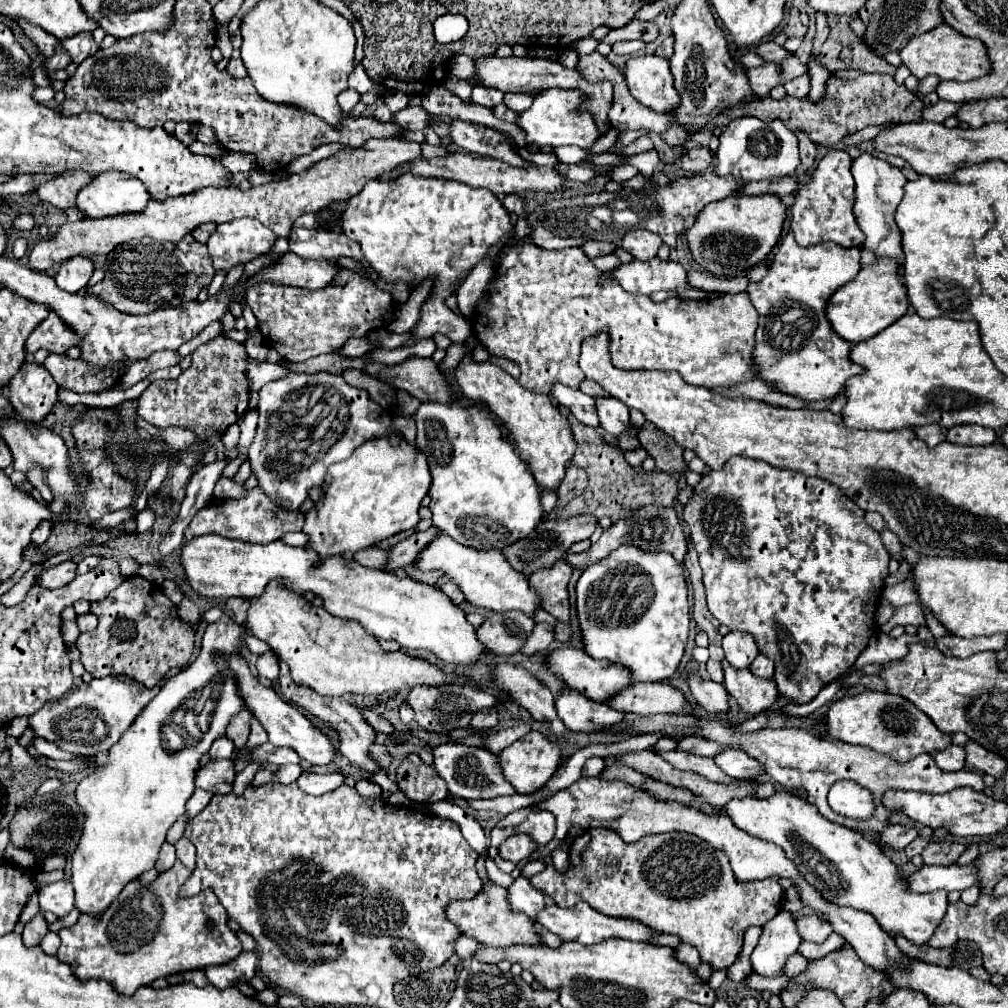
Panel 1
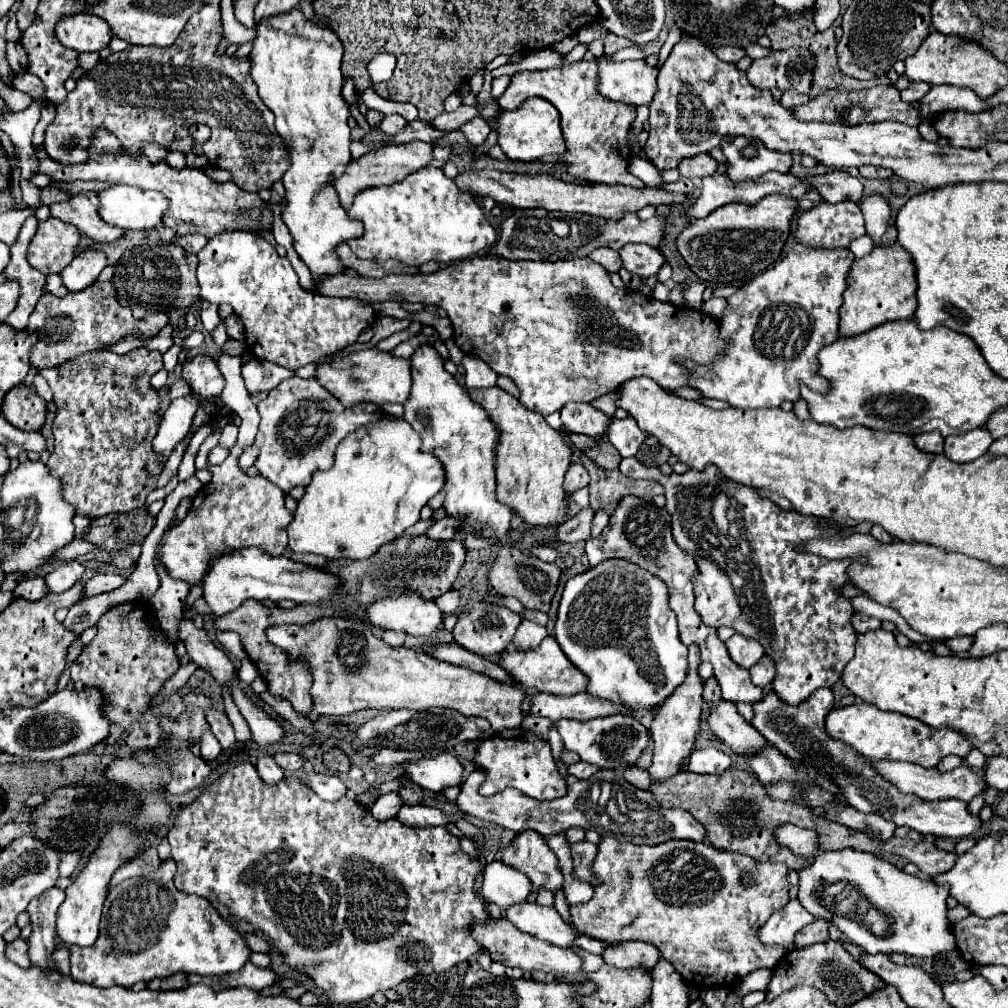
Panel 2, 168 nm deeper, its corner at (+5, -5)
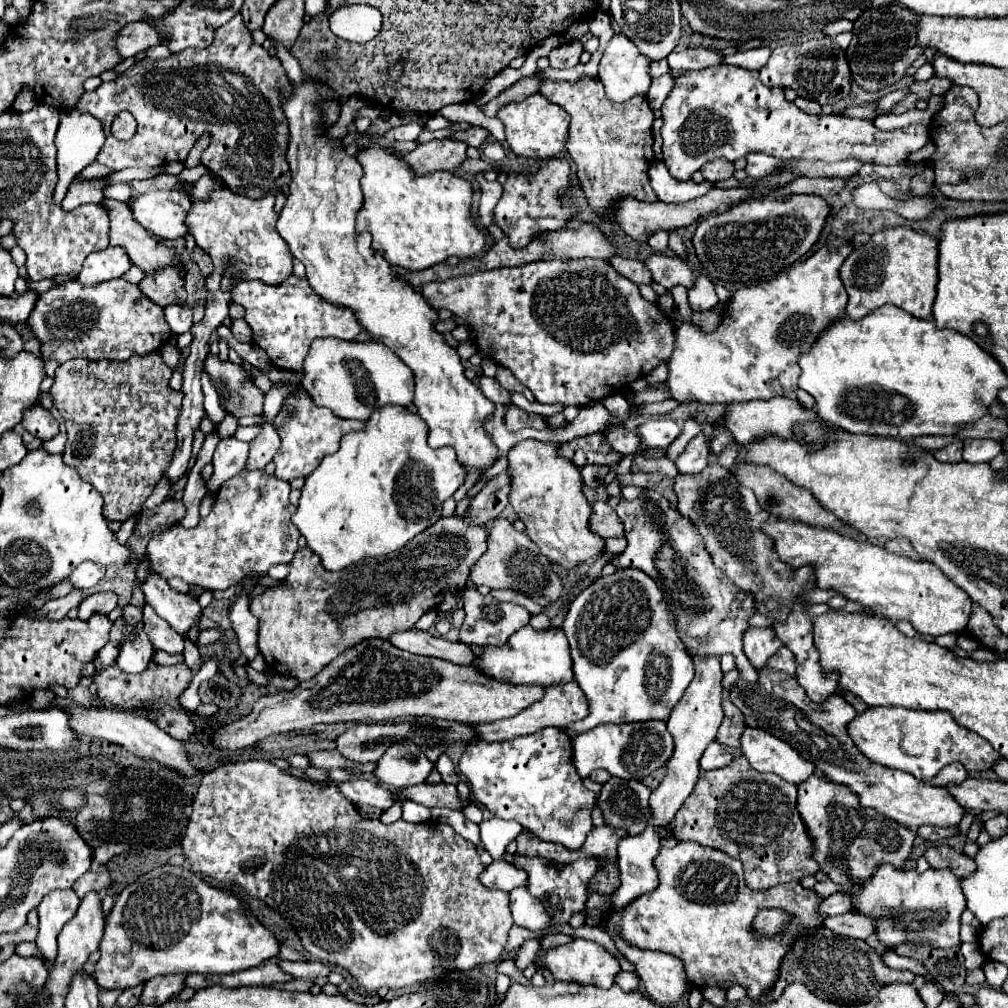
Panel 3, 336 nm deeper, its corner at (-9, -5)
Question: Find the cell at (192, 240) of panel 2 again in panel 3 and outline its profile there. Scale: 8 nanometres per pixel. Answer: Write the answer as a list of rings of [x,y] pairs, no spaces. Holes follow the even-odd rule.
[[[187,235],[185,241],[187,241],[187,253],[189,253],[191,259],[199,265],[201,273],[203,273],[205,277],[209,277],[211,271],[213,271],[213,263],[211,263],[211,257],[207,255],[207,251],[203,251],[201,247],[197,247],[197,243],[195,243],[195,239],[193,239],[191,235]]]

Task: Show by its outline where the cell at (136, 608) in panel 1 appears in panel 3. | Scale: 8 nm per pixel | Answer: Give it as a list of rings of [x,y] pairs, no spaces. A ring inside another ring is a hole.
[[[153,659],[149,661],[147,669],[141,673],[125,673],[119,669],[117,663],[111,663],[109,667],[97,671],[93,675],[93,685],[97,687],[97,701],[103,709],[117,709],[125,713],[137,713],[137,709],[143,709],[147,719],[171,735],[177,741],[187,743],[195,735],[195,723],[191,719],[191,713],[181,705],[179,697],[191,683],[191,669],[185,663],[177,665],[157,665]]]

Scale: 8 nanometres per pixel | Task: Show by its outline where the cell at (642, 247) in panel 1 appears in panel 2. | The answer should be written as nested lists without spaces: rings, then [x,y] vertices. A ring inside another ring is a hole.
[[[629,243],[629,245],[621,247],[619,253],[623,259],[623,267],[643,279],[657,275],[665,263],[665,257],[661,255],[659,249],[643,245],[643,243]]]

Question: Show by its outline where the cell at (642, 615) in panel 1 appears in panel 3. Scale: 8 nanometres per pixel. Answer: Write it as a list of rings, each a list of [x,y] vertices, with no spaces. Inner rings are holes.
[[[617,569],[613,575],[595,579],[571,601],[567,617],[563,621],[563,631],[571,645],[575,681],[579,681],[579,687],[589,699],[589,715],[579,723],[569,725],[569,729],[577,735],[601,723],[649,719],[667,721],[671,709],[679,703],[683,691],[695,675],[695,661],[677,635],[677,617],[669,611],[657,583],[641,569]]]

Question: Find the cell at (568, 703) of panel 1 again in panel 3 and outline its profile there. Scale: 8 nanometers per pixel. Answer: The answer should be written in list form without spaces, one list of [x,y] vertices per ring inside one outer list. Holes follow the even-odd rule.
[[[663,721],[599,725],[573,739],[575,767],[581,777],[589,777],[593,769],[605,769],[621,779],[643,779],[663,767],[673,751],[673,739]]]

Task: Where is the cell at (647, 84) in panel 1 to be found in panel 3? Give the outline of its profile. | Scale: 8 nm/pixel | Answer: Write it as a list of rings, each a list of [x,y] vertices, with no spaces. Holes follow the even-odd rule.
[[[615,35],[599,63],[599,79],[605,85],[607,99],[625,103],[635,95],[645,95],[653,81],[649,67],[651,61],[625,35]]]

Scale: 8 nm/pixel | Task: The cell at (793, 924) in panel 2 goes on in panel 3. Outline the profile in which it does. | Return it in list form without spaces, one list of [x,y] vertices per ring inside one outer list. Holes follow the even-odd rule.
[[[837,891],[831,897],[823,899],[823,903],[817,907],[817,913],[823,917],[831,917],[831,915],[843,915],[851,909],[853,907],[851,907],[851,901],[847,899],[847,895],[843,891]]]

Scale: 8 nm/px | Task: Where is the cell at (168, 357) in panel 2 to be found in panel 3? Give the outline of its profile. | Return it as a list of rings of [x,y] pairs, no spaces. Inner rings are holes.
[[[169,342],[165,343],[166,345],[162,345],[159,352],[161,353],[163,360],[169,367],[172,369],[176,369],[179,364],[179,352],[178,350],[172,346]],[[164,348],[164,349],[163,349]]]

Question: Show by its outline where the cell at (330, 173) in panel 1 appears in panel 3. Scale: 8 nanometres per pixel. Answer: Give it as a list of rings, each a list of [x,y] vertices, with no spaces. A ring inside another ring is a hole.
[[[433,139],[429,143],[417,145],[413,151],[401,155],[417,175],[427,175],[439,169],[453,171],[461,161],[465,161],[467,145],[451,139]]]

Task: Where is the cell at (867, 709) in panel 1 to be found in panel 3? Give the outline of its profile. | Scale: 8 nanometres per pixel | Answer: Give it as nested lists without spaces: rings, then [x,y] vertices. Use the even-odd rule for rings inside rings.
[[[869,707],[847,725],[847,733],[867,759],[885,767],[903,769],[923,781],[935,777],[953,761],[963,763],[967,771],[983,771],[1001,757],[981,735],[957,725],[947,711],[933,713],[903,707]]]

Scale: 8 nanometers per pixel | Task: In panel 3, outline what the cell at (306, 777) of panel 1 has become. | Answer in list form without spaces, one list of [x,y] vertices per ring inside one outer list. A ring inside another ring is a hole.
[[[351,779],[347,783],[341,783],[339,791],[355,805],[375,805],[383,811],[391,807],[391,801],[389,801],[391,793],[367,779]]]

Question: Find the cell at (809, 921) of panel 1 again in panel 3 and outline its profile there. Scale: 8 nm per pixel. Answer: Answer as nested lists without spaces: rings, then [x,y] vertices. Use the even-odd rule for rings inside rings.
[[[849,911],[847,915],[827,917],[823,921],[823,927],[831,929],[837,935],[855,937],[855,939],[867,939],[875,931],[875,921],[871,917],[865,917],[865,915],[859,915],[855,911]]]

